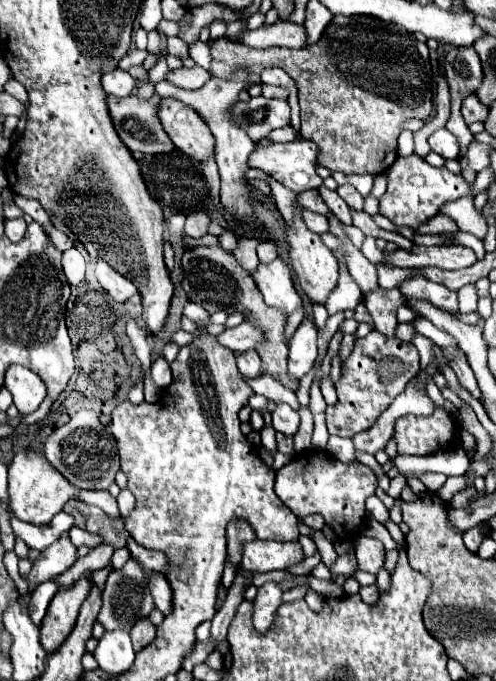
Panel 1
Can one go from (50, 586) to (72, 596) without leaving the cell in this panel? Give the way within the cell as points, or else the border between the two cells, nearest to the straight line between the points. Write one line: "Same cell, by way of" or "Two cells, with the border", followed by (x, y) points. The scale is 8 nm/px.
Two cells, with the border (40, 626), (40, 624), (43, 622), (43, 619), (45, 618), (49, 603), (51, 602), (51, 599), (55, 596), (55, 593), (57, 593), (58, 589)

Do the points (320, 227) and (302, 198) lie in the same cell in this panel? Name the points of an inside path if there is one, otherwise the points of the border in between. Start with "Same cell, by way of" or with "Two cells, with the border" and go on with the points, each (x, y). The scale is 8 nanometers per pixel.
Two cells, with the border (302, 208), (307, 208), (315, 213), (319, 213), (328, 217)

